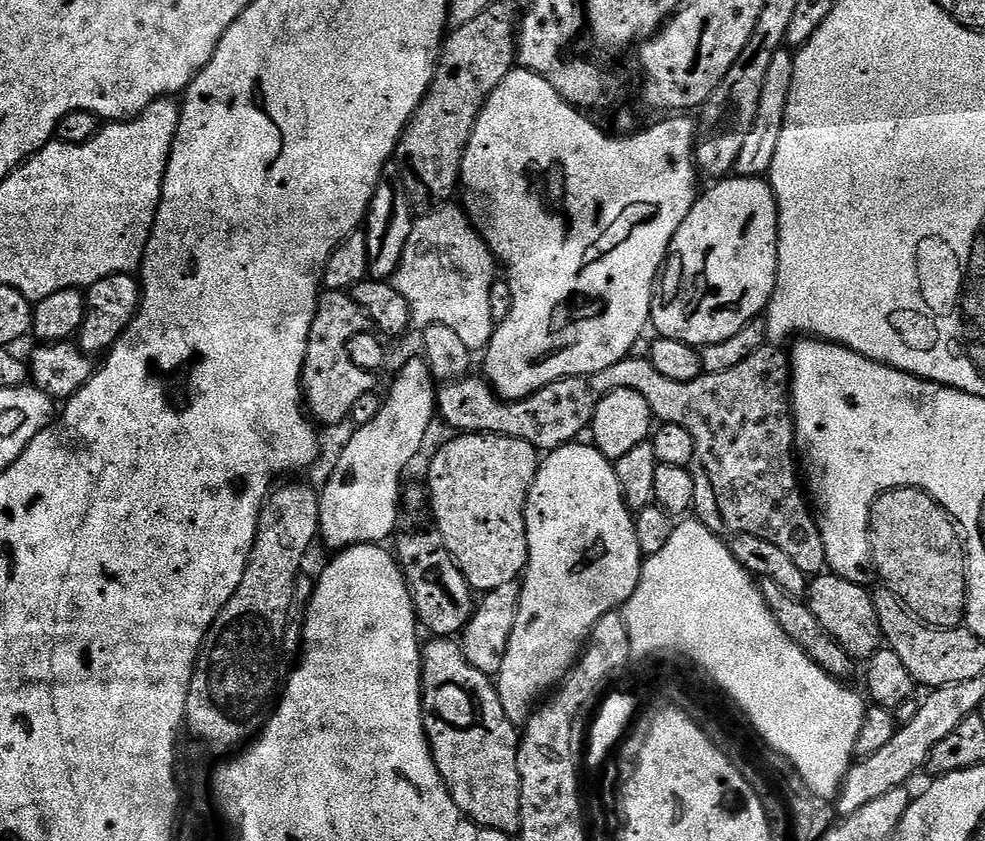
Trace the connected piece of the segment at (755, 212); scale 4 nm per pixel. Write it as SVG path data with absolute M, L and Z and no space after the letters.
M756 174L736 175L713 183L716 185L709 192L701 191L690 214L686 214L686 222L674 234L672 249L658 280L658 298L652 302L650 324L653 329L656 327L657 337L674 338L693 346L723 342L738 334L751 320L765 315L778 274L780 235L776 196L767 179L759 180Z

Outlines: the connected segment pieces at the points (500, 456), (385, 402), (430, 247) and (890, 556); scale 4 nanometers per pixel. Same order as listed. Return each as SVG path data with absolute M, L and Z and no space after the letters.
M465 432L456 434L452 441L446 443L446 446L434 454L430 462L429 472L426 477L426 492L430 497L430 508L432 504L432 516L436 519L434 524L435 531L440 533L444 539L446 550L452 555L452 561L460 567L466 582L477 593L487 594L493 592L498 586L506 586L506 582L517 582L523 577L524 569L528 567L528 535L526 534L526 498L530 486L534 482L536 472L540 468L541 453L530 442L522 442L513 436L497 436L487 432Z
M417 358L417 360L408 360L400 368L400 373L396 376L396 381L392 384L392 389L388 392L388 397L383 397L378 414L374 418L374 422L369 424L361 424L355 429L356 433L349 438L344 444L344 449L340 452L340 457L336 460L336 465L332 468L332 473L328 476L328 481L324 484L324 489L319 489L318 495L320 498L320 534L319 539L324 540L324 544L331 550L343 550L346 548L353 548L355 544L379 544L383 545L384 540L391 541L393 539L392 531L396 528L396 523L400 520L400 508L402 509L402 485L405 483L404 471L406 470L406 464L414 454L418 454L422 450L422 442L425 441L426 430L430 427L430 422L437 419L437 401L438 394L436 394L436 387L438 387L437 381L434 379L430 369L428 369L428 361L423 358Z
M449 202L423 213L410 230L394 283L410 306L412 323L423 330L432 324L450 326L473 350L487 349L498 321L492 316L492 288L498 282L498 261L463 207Z
M894 488L884 492L873 502L869 520L869 536L871 538L873 569L877 577L880 576L883 587L890 589L919 620L933 628L942 629L959 627L965 621L968 605L967 551L949 509L942 507L928 492L924 492L920 488Z

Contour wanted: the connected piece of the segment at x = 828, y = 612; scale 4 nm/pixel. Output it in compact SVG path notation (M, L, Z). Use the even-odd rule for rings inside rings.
M821 574L809 583L806 603L814 618L822 622L822 630L826 630L826 634L830 634L830 638L834 638L834 642L838 642L853 661L867 662L880 651L882 637L878 614L874 610L872 592L865 585L844 580L835 574Z

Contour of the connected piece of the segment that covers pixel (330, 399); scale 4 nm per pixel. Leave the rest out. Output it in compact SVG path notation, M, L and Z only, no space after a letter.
M321 291L316 317L310 326L302 381L304 404L317 423L338 424L346 420L352 413L354 402L377 387L375 373L355 366L348 350L348 343L354 334L369 331L372 327L371 318L357 306L351 294Z

